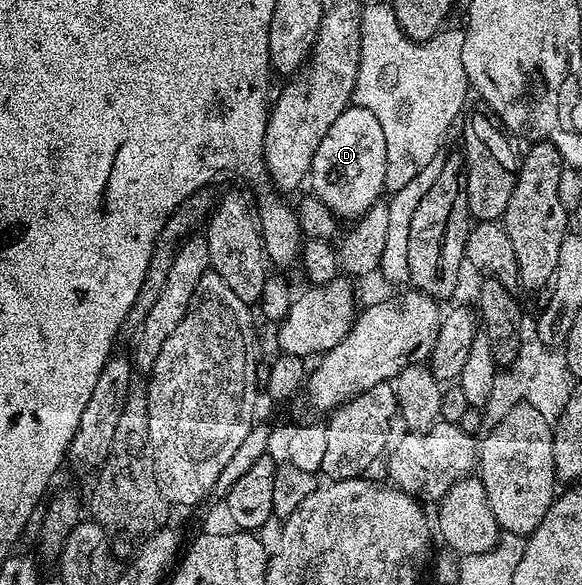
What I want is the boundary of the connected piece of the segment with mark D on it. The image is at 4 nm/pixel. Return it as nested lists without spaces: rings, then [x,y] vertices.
[[[349,106],[334,118],[334,122],[318,142],[318,150],[312,158],[312,170],[310,181],[312,180],[311,191],[337,218],[352,216],[359,218],[367,212],[371,204],[377,203],[381,199],[380,192],[385,191],[383,178],[386,174],[386,138],[382,138],[382,126],[378,126],[378,118],[370,114],[370,110],[359,106]]]

